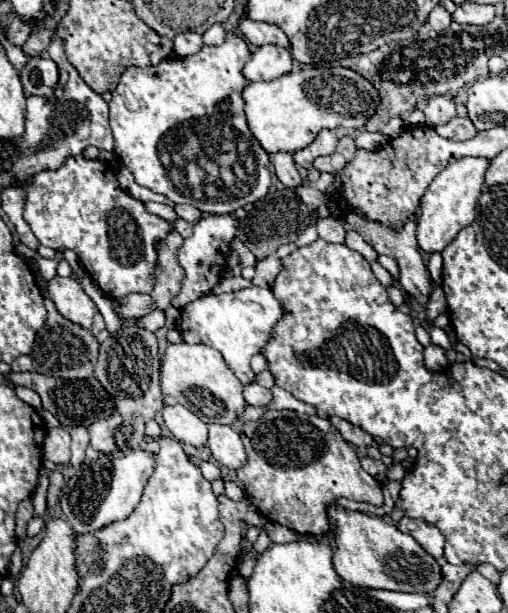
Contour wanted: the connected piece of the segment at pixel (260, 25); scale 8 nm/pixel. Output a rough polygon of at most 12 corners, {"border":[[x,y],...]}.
{"border":[[252,18],[240,20],[238,28],[254,46],[288,46],[278,26]]}

